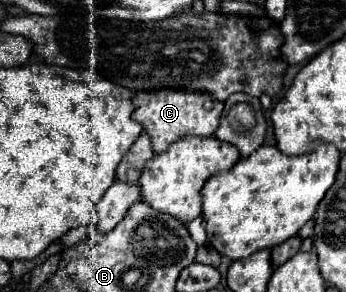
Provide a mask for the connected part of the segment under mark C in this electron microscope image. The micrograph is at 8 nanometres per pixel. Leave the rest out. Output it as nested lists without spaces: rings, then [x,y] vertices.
[[[187,89],[139,91],[133,97],[133,105],[135,105],[133,119],[141,123],[143,131],[149,133],[155,153],[163,153],[169,147],[169,143],[177,141],[179,137],[185,137],[185,135],[207,137],[215,133],[219,125],[219,115],[223,111],[223,103],[213,101],[213,105],[207,105],[207,101],[209,101],[207,93],[197,93],[197,91],[187,91]]]

